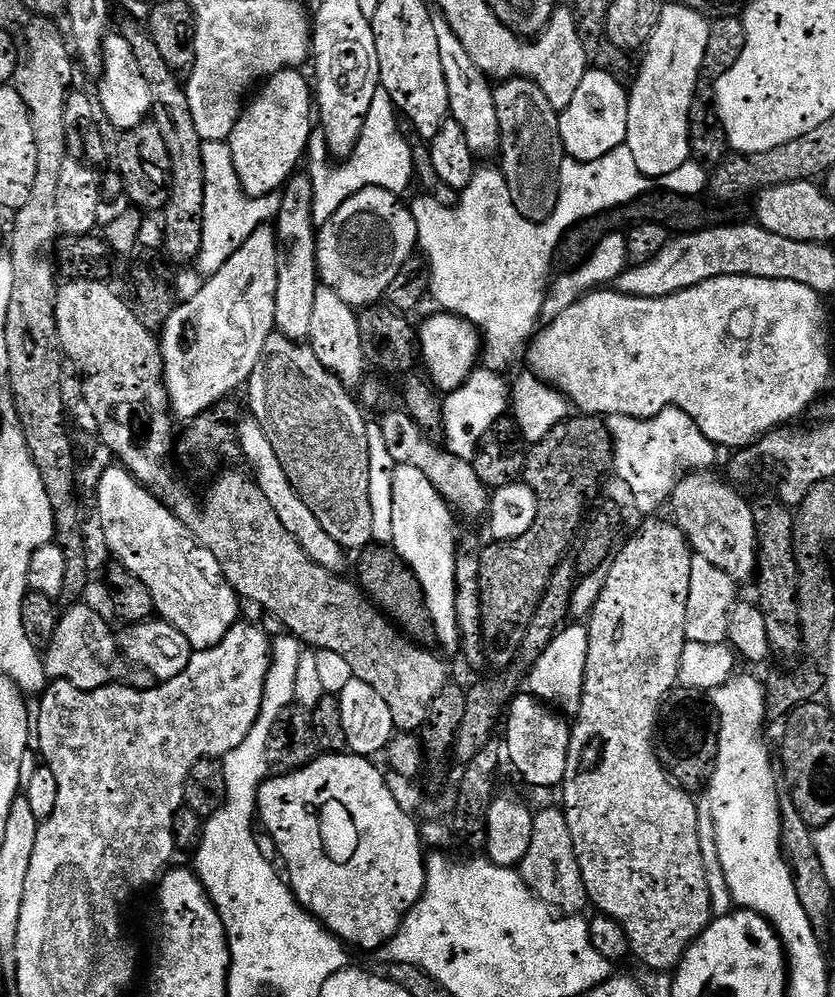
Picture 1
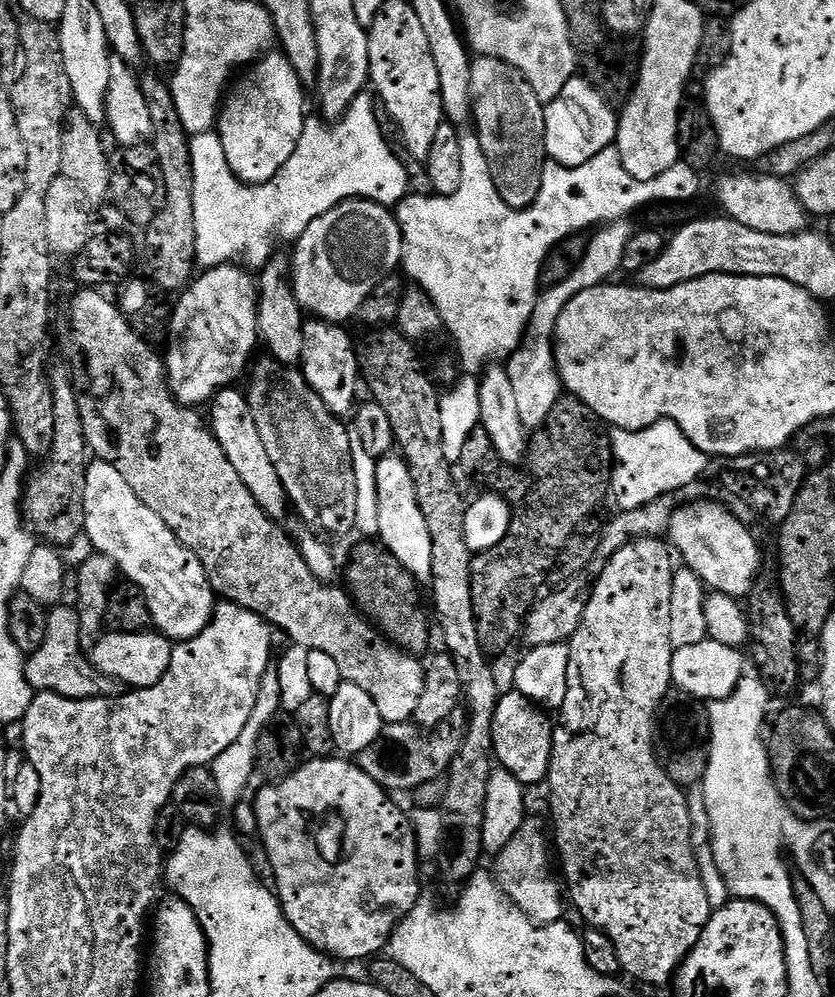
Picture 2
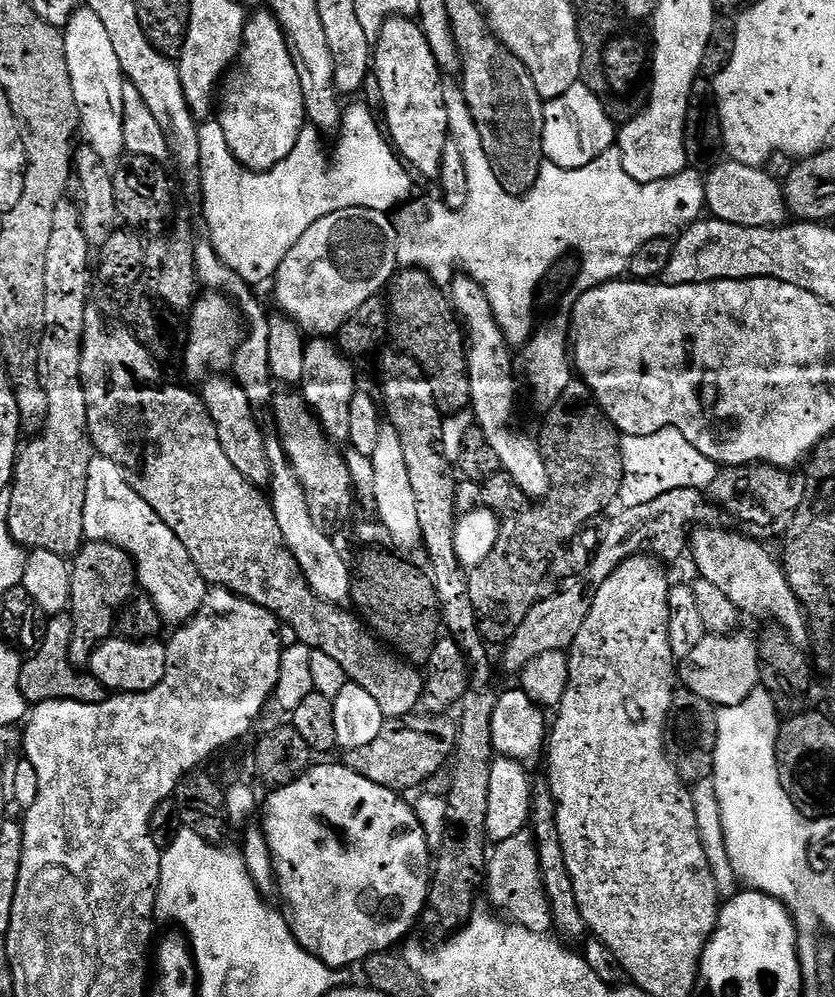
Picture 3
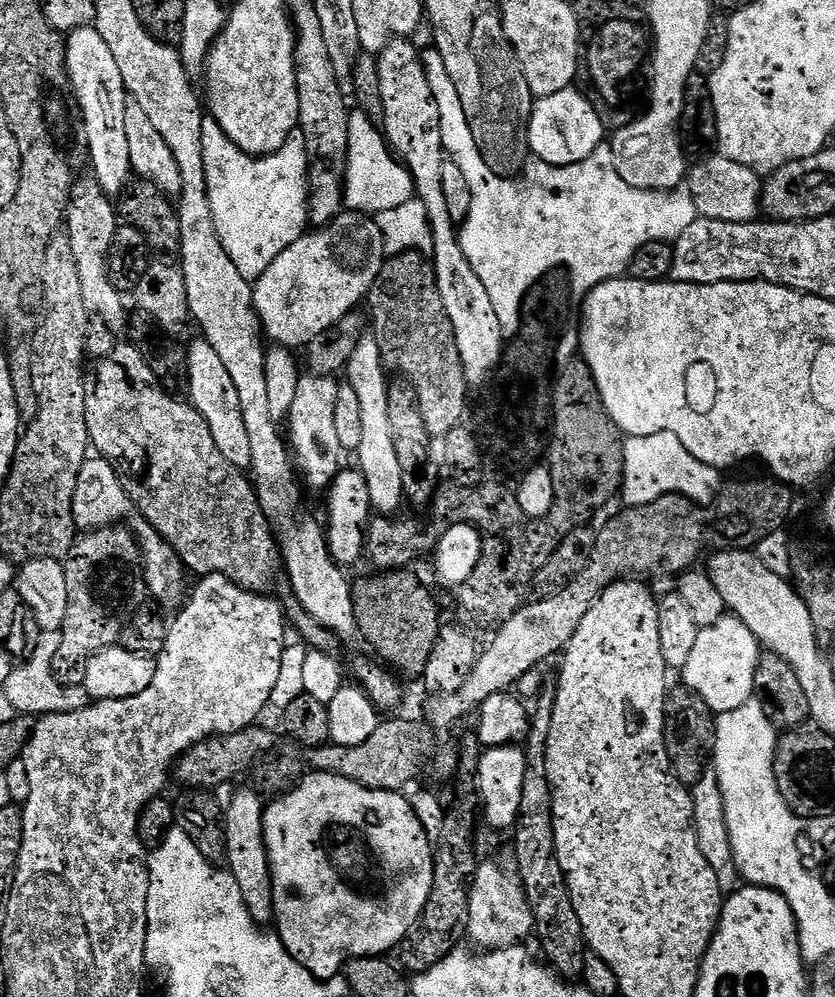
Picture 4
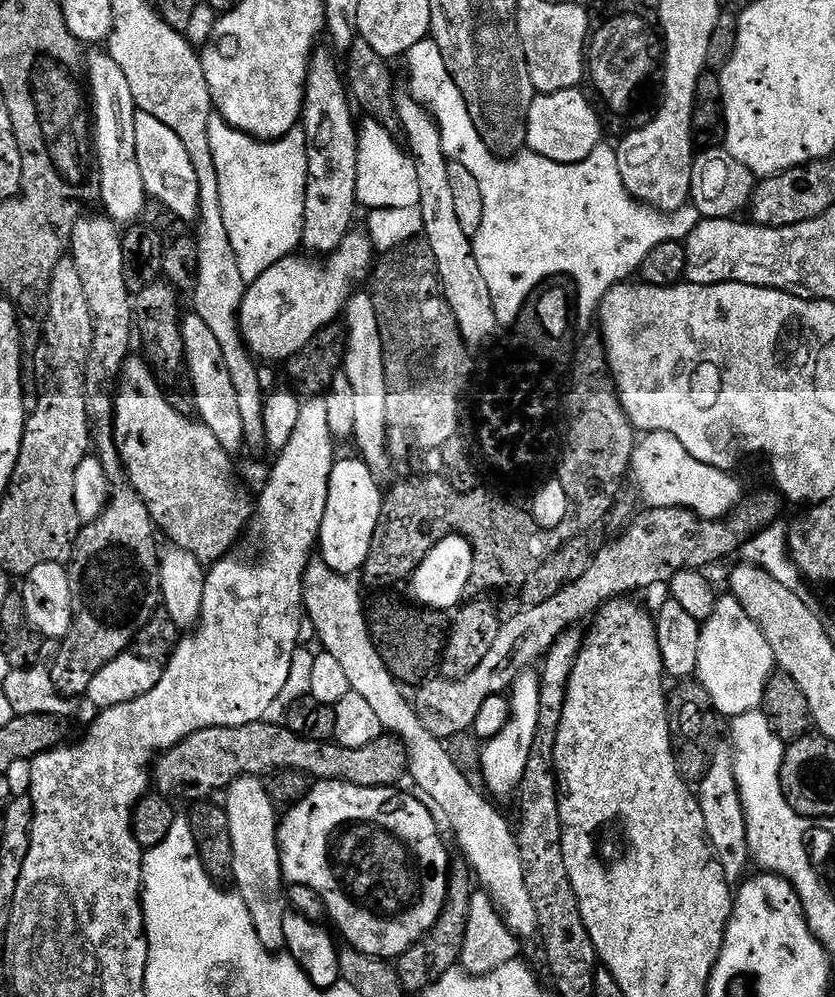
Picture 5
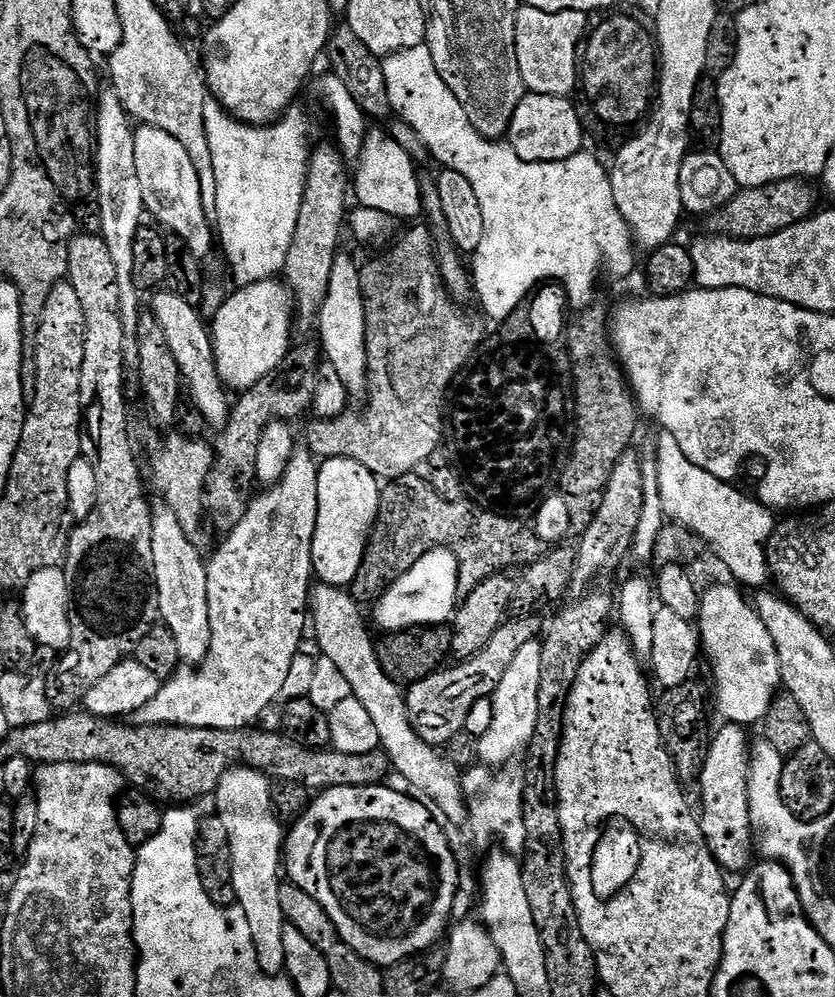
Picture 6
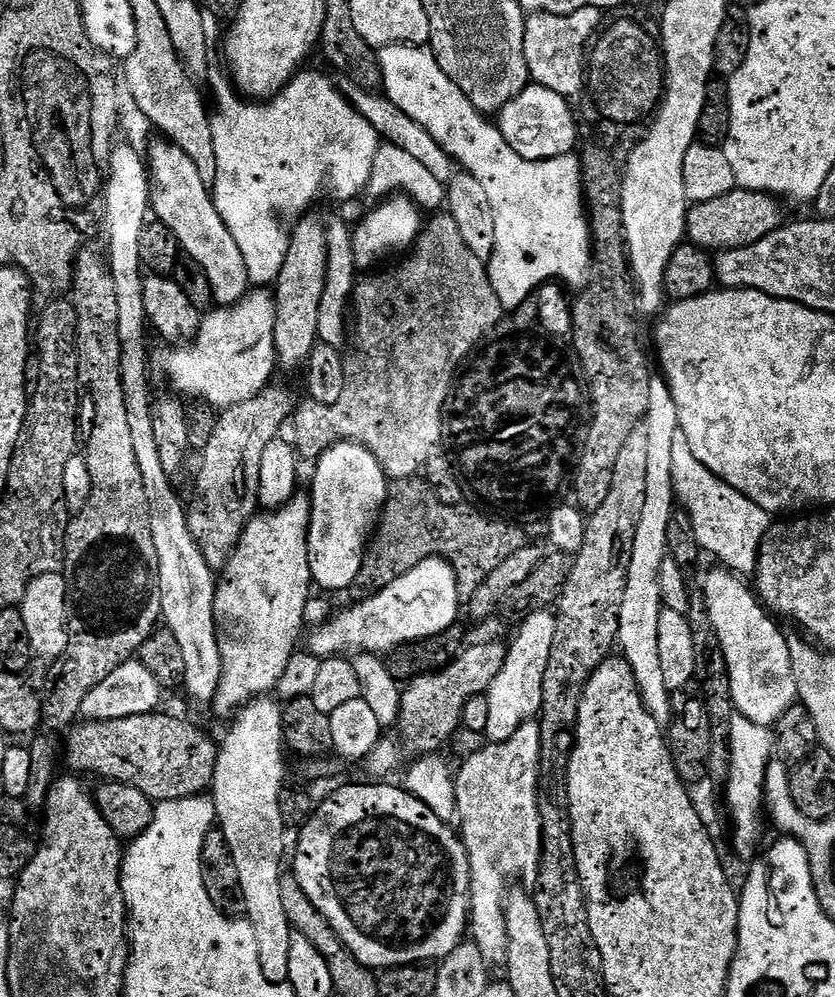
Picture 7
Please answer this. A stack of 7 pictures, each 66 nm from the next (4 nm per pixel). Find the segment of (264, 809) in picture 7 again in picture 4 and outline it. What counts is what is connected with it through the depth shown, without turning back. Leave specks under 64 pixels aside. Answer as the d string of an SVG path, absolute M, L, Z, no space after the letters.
M255 791L240 792L226 808L226 861L244 894L244 901L257 925L268 926L274 920L274 885L268 863L268 849L264 846L265 801Z

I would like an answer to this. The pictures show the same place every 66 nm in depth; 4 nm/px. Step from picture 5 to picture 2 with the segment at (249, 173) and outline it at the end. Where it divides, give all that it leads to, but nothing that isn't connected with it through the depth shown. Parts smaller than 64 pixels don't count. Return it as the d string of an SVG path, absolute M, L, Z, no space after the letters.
M368 92L353 100L346 112L352 116L352 128L344 128L348 124L345 117L330 128L318 117L309 115L290 161L264 184L246 184L232 173L219 133L210 131L191 137L197 267L202 270L225 267L230 260L240 257L255 270L263 269L275 255L279 238L289 242L298 240L315 218L348 200L348 192L360 192L356 156L372 140L380 144L386 138L374 114L374 104L375 97Z

